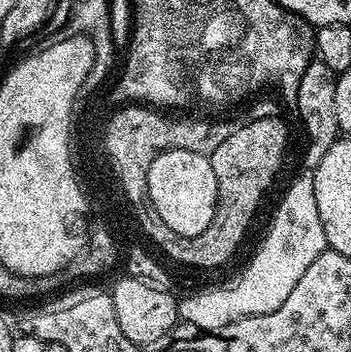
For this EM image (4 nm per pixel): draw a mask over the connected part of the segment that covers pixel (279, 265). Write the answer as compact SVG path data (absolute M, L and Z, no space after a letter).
M304 170L301 173L301 176L285 190L284 197L272 216L272 225L264 236L264 245L253 254L252 261L233 280L228 280L225 284L216 284L213 288L200 288L197 292L190 293L185 300L179 301L178 316L183 323L185 320L186 323L193 324L196 327L193 329L201 333L215 334L219 328L230 326L230 322L238 322L247 316L270 314L278 310L278 306L282 306L286 298L290 298L290 290L298 286L302 274L306 274L306 269L314 263L314 258L318 258L318 254L322 254L328 248L326 234L322 230L322 218L318 218L318 202L314 202L312 172Z

